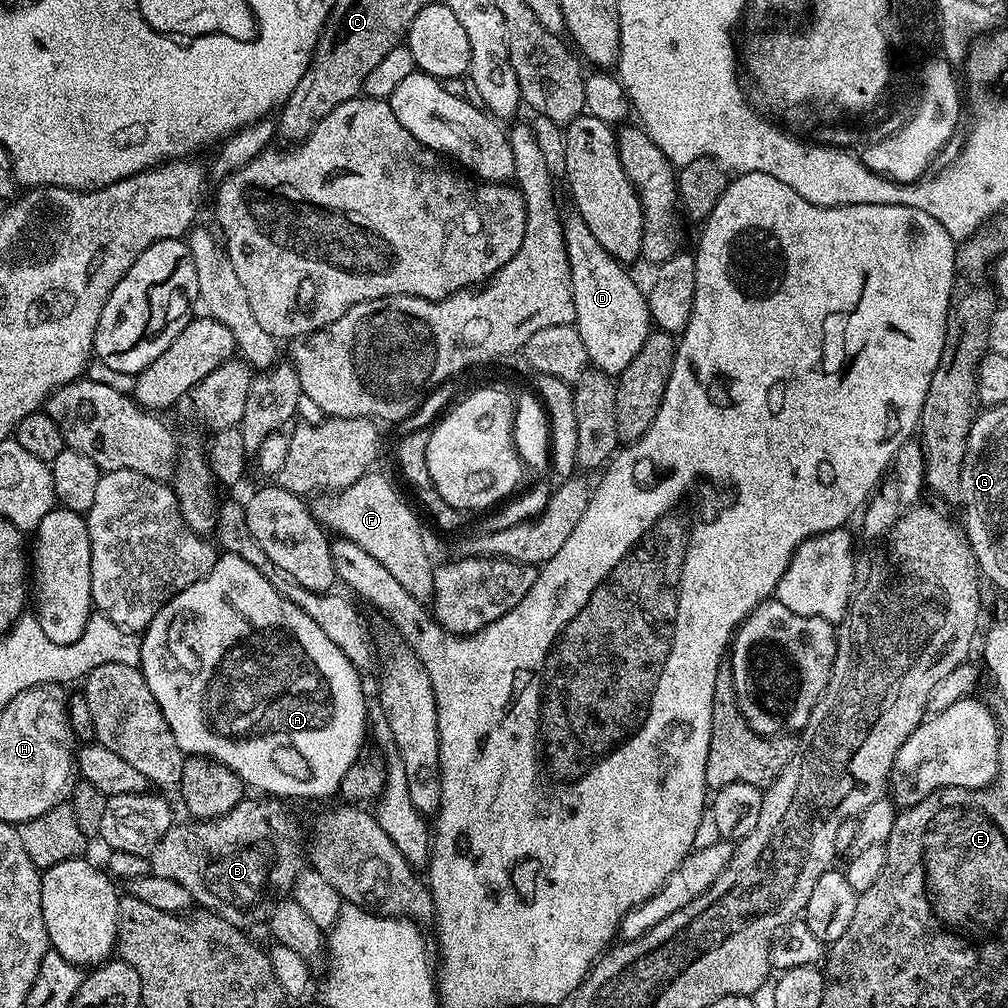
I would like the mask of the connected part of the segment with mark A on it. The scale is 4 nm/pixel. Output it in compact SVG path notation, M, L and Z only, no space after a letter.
M224 552L217 555L214 566L210 570L210 574L206 574L206 578L202 578L198 582L194 582L194 586L186 586L186 590L182 590L174 598L170 598L170 602L166 602L162 606L162 610L158 610L158 614L154 614L154 618L149 622L148 627L144 629L140 639L140 663L138 665L140 672L144 675L146 686L150 688L150 693L154 696L154 702L161 708L162 716L166 720L167 726L170 728L171 734L174 736L174 742L180 747L181 751L190 756L209 756L211 760L217 760L225 764L230 770L234 770L234 774L238 774L238 778L242 778L242 782L249 789L257 788L257 793L267 794L272 798L289 798L288 796L301 796L304 800L312 800L315 796L336 796L340 791L340 784L346 778L346 774L357 760L361 759L362 751L360 747L364 744L364 731L369 731L370 720L368 724L368 704L364 701L364 688L360 685L361 669L356 668L350 662L350 658L346 658L346 654L342 654L342 650L338 650L338 646L334 646L334 642L330 642L330 638L326 638L326 633L322 631L322 626L318 626L318 622L314 622L314 618L310 618L310 614L306 614L298 606L294 606L294 602L290 602L282 594L278 594L278 590L274 590L264 575L254 566L250 566L250 562L246 562L242 558L238 558L238 554L230 554Z

